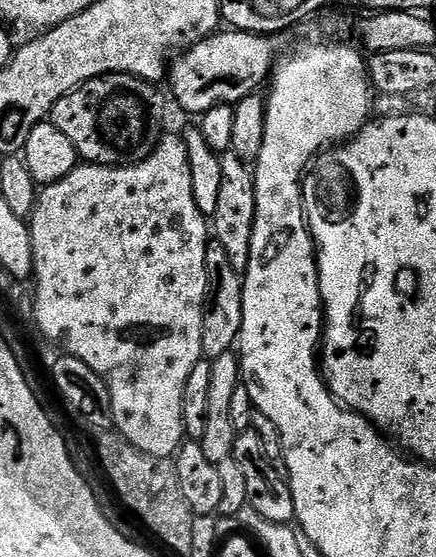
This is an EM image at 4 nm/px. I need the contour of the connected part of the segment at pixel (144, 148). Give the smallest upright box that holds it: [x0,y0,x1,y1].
[49,74,167,166]

